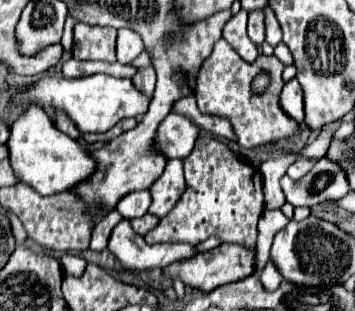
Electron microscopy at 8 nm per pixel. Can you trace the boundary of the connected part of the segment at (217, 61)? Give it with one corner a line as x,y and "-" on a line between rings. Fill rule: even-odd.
221,38
215,42
211,56
203,62
201,72
198,73
197,92
195,92
197,106
205,114
229,118
239,138
237,144
241,148
251,150
281,138
289,138
297,134
299,126
291,118
285,118
285,112
279,108
279,94
283,88
283,80
281,80
283,68
285,66
277,62
275,56
269,58
263,54
253,64
249,64
-
261,72
269,72
269,88
265,90
265,94
255,94
251,84
253,84
253,78

